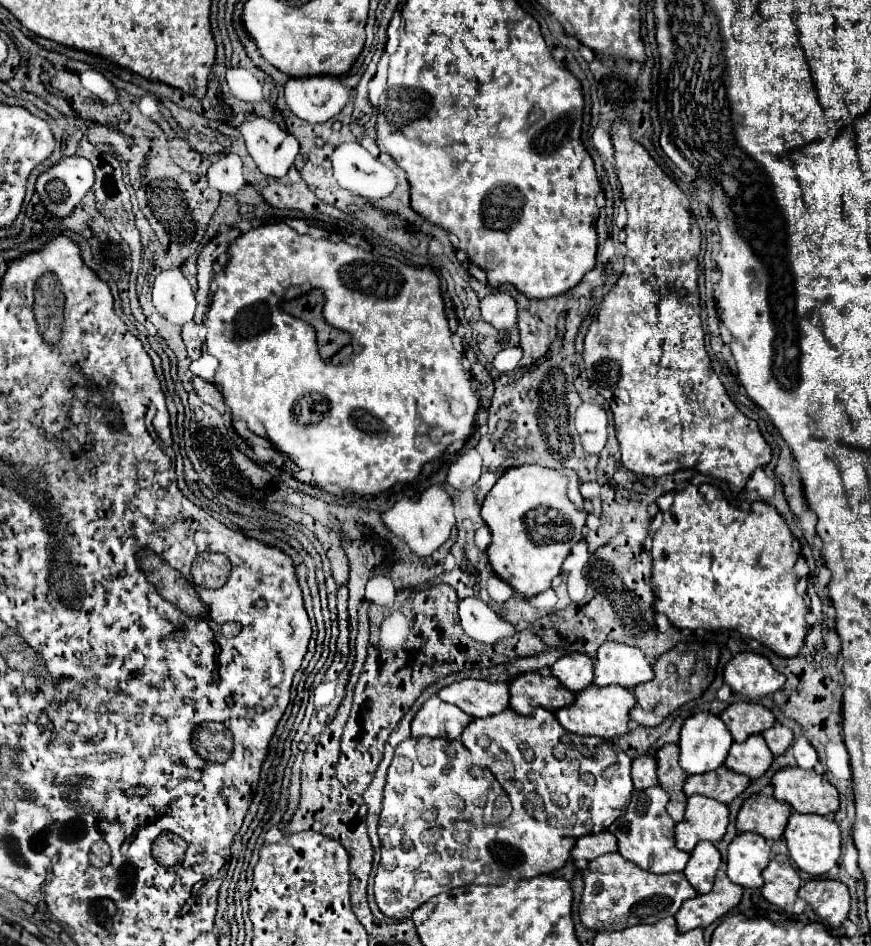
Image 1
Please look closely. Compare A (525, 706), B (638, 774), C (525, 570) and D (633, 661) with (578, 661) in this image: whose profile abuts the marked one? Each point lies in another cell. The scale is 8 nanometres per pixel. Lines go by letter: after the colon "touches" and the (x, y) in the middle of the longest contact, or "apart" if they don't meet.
A: touches (561, 684)
B: apart
C: apart
D: touches (592, 671)

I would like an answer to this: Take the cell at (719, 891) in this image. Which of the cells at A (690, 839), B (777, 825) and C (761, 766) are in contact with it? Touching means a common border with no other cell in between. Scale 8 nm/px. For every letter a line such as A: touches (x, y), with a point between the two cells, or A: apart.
A: apart
B: apart
C: apart

